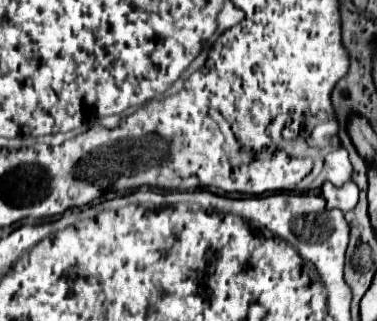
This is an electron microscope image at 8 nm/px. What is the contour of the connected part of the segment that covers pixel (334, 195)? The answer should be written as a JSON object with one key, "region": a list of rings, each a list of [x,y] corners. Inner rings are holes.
{"region":[[[325,183],[325,187],[321,187],[321,193],[329,209],[341,209],[343,213],[353,211],[359,201],[359,189],[355,183],[345,183],[345,187],[339,189],[333,187],[331,183]]]}

